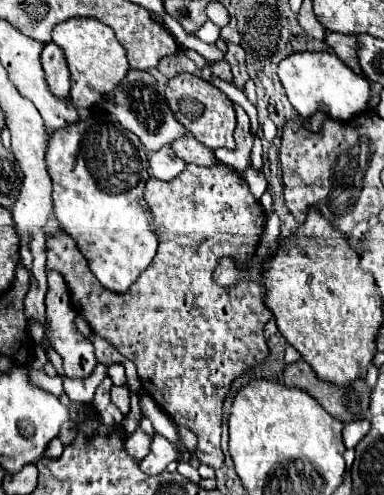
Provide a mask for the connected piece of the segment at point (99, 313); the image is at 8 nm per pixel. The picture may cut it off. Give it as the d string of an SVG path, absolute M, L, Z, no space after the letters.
M188 164L188 168L170 182L150 178L144 186L144 200L154 218L158 252L152 264L142 272L142 276L138 276L128 292L118 294L100 286L96 276L88 270L86 258L64 230L46 238L46 270L54 270L64 276L76 312L86 318L94 334L108 340L126 360L136 364L144 392L160 402L160 406L176 424L186 426L196 434L198 444L192 456L198 458L200 464L220 468L224 462L224 454L220 450L222 404L230 390L230 382L268 356L262 330L264 324L272 318L272 312L264 306L262 284L242 280L232 288L222 288L212 282L212 272L218 264L218 258L222 256L234 256L238 260L252 256L264 232L266 212L262 204L250 194L246 182L224 164L212 168Z

